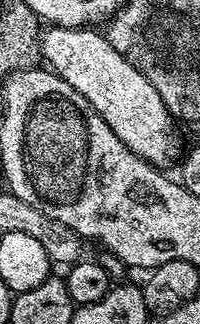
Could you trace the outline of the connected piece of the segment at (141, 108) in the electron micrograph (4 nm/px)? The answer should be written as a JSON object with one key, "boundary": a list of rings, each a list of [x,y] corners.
{"boundary":[[[47,26],[40,35],[40,55],[44,60],[45,66],[53,71],[55,75],[68,81],[76,93],[80,93],[100,113],[108,129],[128,145],[136,157],[153,165],[163,165],[174,155],[174,126],[175,120],[171,118],[164,102],[160,99],[160,94],[156,93],[155,86],[146,76],[146,71],[141,67],[133,67],[131,60],[117,52],[106,39],[101,30],[91,29],[90,27],[56,27]]]}

